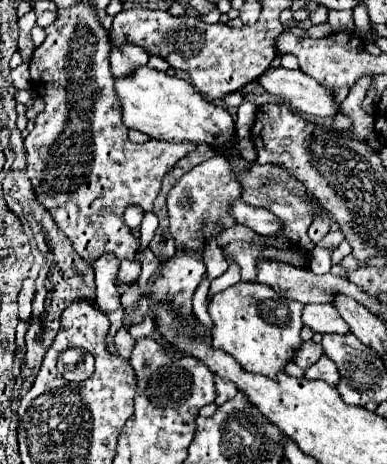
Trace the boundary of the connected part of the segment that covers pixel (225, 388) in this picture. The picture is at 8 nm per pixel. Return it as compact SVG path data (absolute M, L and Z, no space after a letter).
M216 377L216 391L218 391L218 397L216 397L218 405L224 405L226 401L230 401L238 393L238 389L234 389L230 381L218 379L218 377Z

